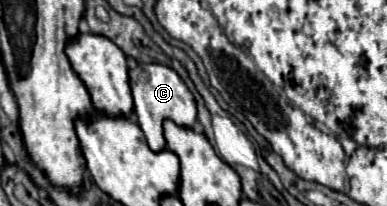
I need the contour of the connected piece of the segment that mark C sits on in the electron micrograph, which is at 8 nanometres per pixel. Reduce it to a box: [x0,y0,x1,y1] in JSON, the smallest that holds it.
[128,64,196,150]

